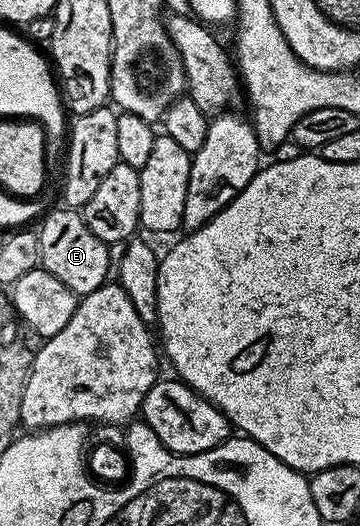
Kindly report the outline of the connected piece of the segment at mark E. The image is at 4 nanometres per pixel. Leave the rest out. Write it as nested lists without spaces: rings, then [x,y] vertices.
[[[76,208],[52,210],[43,215],[44,223],[38,226],[40,235],[40,266],[50,276],[58,276],[66,288],[78,296],[94,292],[99,286],[107,283],[109,243],[98,240],[90,228],[86,228],[83,213]]]

